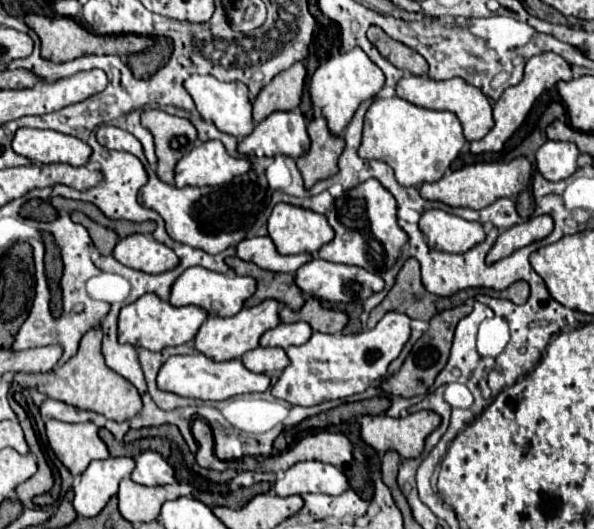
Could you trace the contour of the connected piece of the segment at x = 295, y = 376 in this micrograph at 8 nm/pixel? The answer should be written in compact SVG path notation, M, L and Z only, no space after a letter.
M390 311L370 331L356 335L326 335L314 333L304 345L288 347L290 365L282 371L276 385L270 389L276 399L292 405L316 405L324 399L344 399L364 391L370 383L386 377L388 365L400 355L410 337L410 319L404 313Z

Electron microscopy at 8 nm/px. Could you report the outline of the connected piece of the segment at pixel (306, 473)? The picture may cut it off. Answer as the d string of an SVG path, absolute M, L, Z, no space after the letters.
M304 461L286 469L282 479L276 479L276 493L280 497L304 495L304 493L324 493L340 495L348 489L346 475L334 465L320 461Z

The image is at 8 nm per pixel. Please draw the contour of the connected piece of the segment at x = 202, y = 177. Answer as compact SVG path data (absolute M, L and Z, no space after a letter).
M206 141L186 153L174 169L176 187L222 185L250 169L246 157L230 157L220 141Z

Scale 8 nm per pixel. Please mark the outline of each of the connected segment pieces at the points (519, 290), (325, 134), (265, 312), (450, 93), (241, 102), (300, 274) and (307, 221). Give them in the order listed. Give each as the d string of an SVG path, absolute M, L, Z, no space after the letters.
M516 281L506 289L506 299L516 305L522 305L528 299L528 295L530 295L530 289L526 281Z
M316 117L308 123L308 135L312 145L306 155L296 159L306 189L312 187L316 181L332 177L338 171L338 157L342 155L344 147L344 139L332 137L322 117Z
M272 299L262 301L256 307L250 309L242 309L240 313L232 315L232 317L208 317L196 337L194 337L194 349L202 355L206 355L212 361L232 361L232 359L240 359L246 351L258 347L258 339L262 337L264 331L272 329L278 325L278 305Z
M404 75L398 85L396 85L396 95L416 107L422 109L432 109L432 111L452 111L464 129L464 137L466 141L478 141L482 139L494 125L492 121L492 107L486 95L482 95L482 91L478 91L476 87L470 87L468 83L462 83L462 79L448 79L448 81L434 81L426 75Z
M190 75L184 81L184 89L194 99L196 109L202 115L202 119L212 121L220 131L234 135L236 139L244 139L246 135L252 133L252 129L254 129L252 103L250 103L246 85L242 85L242 93L238 93L238 83L224 83L224 81L214 79L212 75Z
M314 257L312 261L308 261L300 267L294 275L294 283L302 293L310 293L326 303L332 303L332 305L350 303L350 301L366 301L370 295L384 289L384 281L380 275L374 275L374 273L370 273L362 267L354 267L354 265L330 263L320 257Z
M278 203L268 219L268 235L280 255L314 255L334 237L334 231L324 215Z

